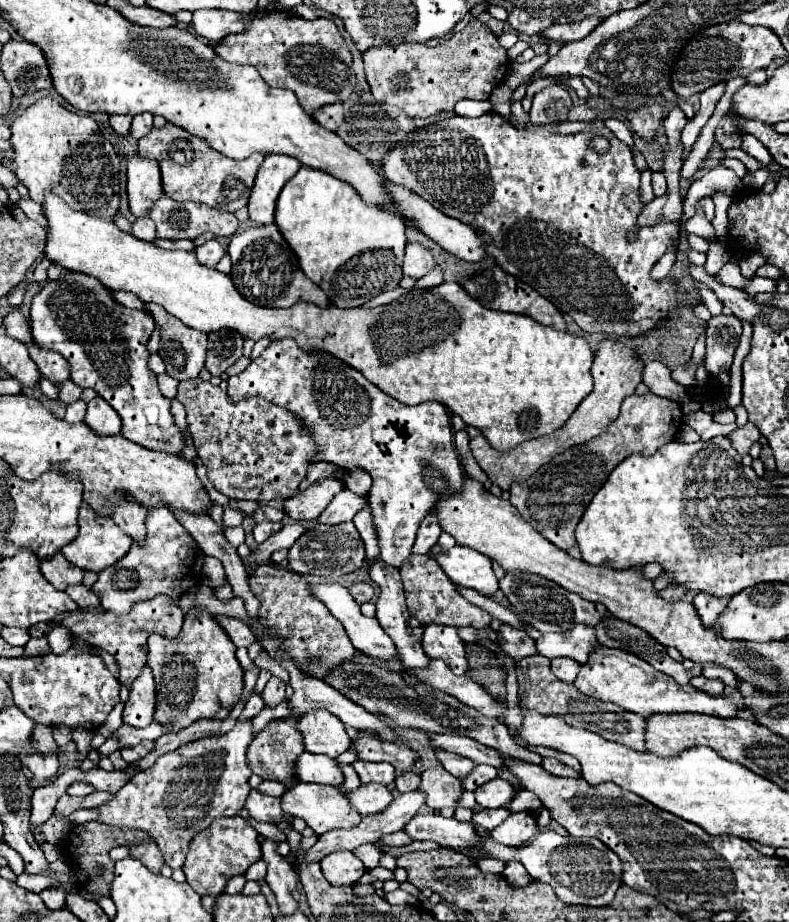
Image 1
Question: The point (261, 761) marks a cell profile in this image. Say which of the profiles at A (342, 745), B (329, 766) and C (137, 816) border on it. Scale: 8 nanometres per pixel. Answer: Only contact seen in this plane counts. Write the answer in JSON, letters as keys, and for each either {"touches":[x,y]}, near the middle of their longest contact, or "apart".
{"A":{"touches":[301,735]},"B":{"touches":[294,763]},"C":{"touches":[246,754]}}

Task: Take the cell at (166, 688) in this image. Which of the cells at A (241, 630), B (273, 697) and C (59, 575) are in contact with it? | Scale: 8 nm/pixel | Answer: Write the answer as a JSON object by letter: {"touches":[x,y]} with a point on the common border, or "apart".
{"A":{"touches":[224,630]},"B":"apart","C":"apart"}

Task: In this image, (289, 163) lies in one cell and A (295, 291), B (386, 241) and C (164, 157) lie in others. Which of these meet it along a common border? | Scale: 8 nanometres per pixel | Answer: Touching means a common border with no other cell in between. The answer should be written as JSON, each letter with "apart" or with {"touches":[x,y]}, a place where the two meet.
{"A":{"touches":[266,223]},"B":{"touches":[280,191]},"C":{"touches":[254,180]}}

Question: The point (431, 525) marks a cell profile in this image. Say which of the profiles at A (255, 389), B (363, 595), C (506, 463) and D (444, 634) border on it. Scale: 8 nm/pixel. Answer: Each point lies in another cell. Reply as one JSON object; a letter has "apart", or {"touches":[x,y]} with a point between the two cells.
{"A":{"touches":[418,527]},"B":"apart","C":"apart","D":"apart"}

